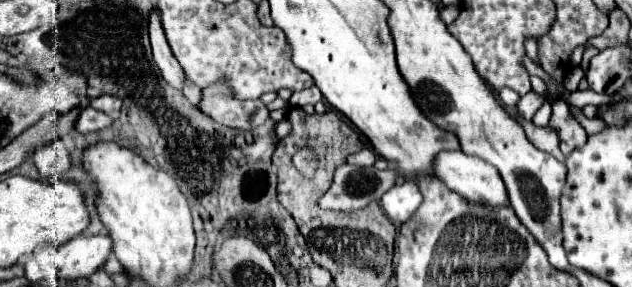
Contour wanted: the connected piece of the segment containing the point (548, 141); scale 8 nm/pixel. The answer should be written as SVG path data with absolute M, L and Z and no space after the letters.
M516 115L516 119L524 125L526 135L534 141L534 145L538 145L540 149L552 153L558 161L564 161L564 155L562 155L560 149L558 149L558 135L556 135L556 131L552 131L552 129L548 129L548 127L536 127L534 123L524 121L520 115Z

